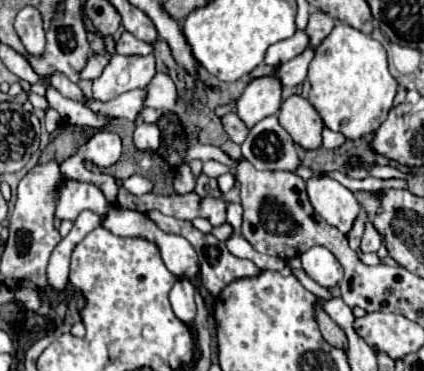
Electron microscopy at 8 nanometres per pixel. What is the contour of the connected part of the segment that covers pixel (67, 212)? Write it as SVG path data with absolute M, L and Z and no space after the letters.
M64 180L60 184L60 196L56 206L56 218L60 220L76 220L82 210L94 210L100 216L108 212L110 204L102 196L102 190L88 182Z

